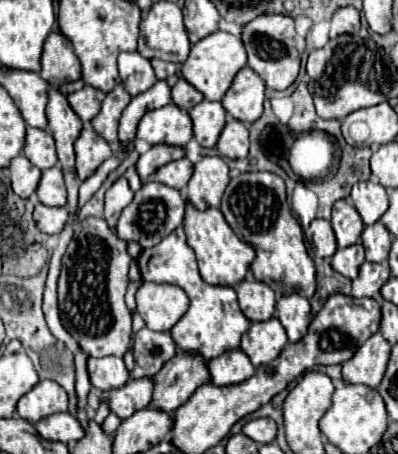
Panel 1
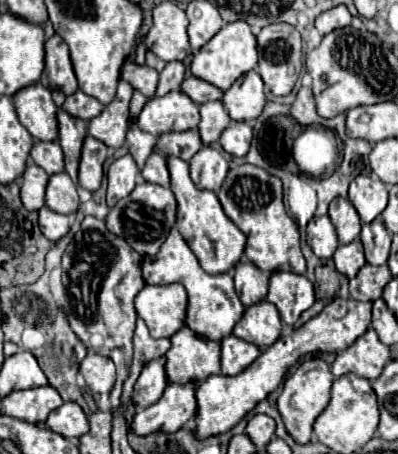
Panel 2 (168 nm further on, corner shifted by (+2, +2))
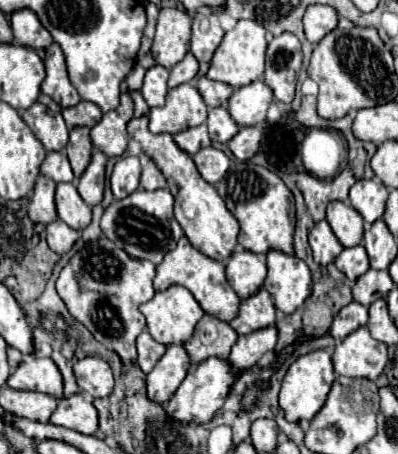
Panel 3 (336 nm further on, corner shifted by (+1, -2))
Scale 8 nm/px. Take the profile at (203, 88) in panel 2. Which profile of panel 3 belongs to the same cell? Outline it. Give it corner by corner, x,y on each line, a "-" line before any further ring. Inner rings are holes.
207,76
199,78
197,80
197,88
205,100
205,104
209,108
215,108
215,106
227,106
227,100
229,96
233,94
233,86
225,84
225,82
217,82
217,80
211,80

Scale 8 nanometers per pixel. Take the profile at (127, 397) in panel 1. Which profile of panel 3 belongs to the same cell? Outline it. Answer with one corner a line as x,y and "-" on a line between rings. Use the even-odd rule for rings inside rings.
171,344
155,368
147,374
147,392
151,400
169,402
189,372
189,354
183,344

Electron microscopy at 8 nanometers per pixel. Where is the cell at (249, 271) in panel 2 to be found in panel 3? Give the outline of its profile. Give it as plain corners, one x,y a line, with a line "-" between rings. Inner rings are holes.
235,250
225,264
225,272
237,296
247,298
263,286
263,280
267,276
267,264
263,256
251,250
241,250
241,252

